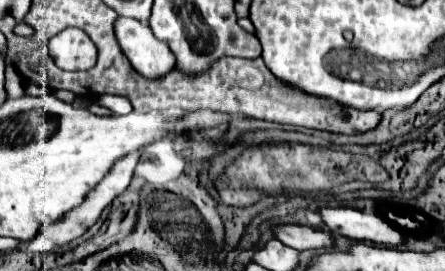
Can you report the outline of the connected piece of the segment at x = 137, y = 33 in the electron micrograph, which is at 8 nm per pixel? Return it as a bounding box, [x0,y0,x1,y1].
[113,18,175,73]

